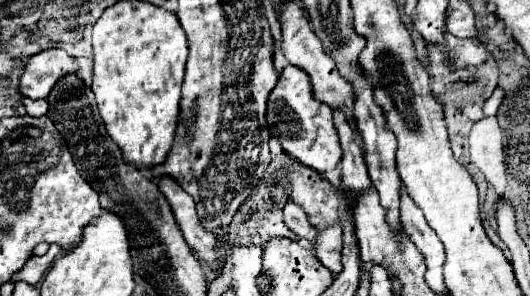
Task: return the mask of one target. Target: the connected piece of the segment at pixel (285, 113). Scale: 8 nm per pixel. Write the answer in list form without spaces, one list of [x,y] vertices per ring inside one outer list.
[[[288,65],[282,71],[278,85],[268,97],[266,121],[270,125],[270,133],[280,139],[282,149],[294,159],[298,159],[302,165],[318,169],[318,173],[326,173],[342,161],[342,147],[338,131],[334,127],[332,109],[310,95],[310,79],[306,77],[306,73],[302,73],[302,69],[298,71],[292,65]]]

